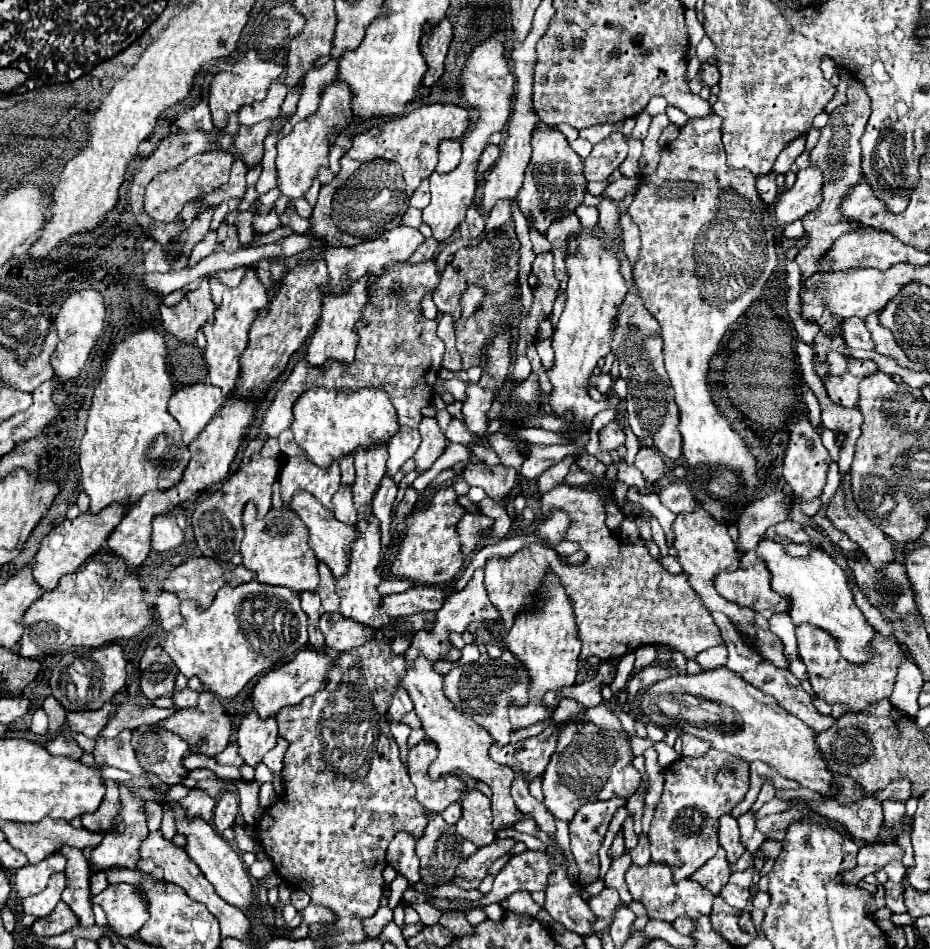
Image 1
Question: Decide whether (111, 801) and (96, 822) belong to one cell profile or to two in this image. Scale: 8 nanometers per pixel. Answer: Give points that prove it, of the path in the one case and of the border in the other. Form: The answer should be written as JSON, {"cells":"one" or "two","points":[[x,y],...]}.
{"cells":"one","points":[[103,812]]}

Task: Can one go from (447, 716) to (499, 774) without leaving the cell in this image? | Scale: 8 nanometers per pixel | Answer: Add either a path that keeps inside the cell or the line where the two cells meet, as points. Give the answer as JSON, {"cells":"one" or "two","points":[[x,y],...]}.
{"cells":"one","points":[[475,750]]}

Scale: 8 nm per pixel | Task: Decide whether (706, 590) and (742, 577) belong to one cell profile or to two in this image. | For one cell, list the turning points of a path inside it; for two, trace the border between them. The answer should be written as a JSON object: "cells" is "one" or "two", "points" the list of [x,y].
{"cells":"two","points":[[741,556],[738,568],[733,571],[719,572],[713,584],[716,591],[724,599],[737,603],[740,607],[748,608],[755,614]]}

